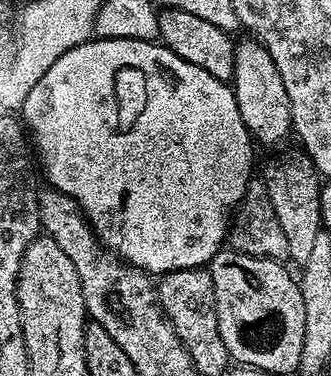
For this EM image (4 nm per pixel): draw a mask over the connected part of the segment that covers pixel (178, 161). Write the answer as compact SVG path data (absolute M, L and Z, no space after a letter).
M90 37L87 43L75 42L74 47L68 49L64 57L57 59L52 64L52 69L48 69L48 73L44 73L40 81L36 81L36 85L32 85L32 93L28 93L20 108L20 115L32 140L33 150L38 150L37 162L42 162L42 167L46 170L46 179L50 182L47 184L59 195L67 195L78 203L87 223L93 227L98 242L107 252L117 255L122 262L140 267L147 273L165 273L189 267L205 268L211 257L223 250L228 239L231 218L252 178L250 170L254 167L256 150L251 133L244 125L244 117L240 117L233 86L212 77L212 73L200 69L200 65L192 65L192 61L176 57L176 53L162 46L161 42Z

